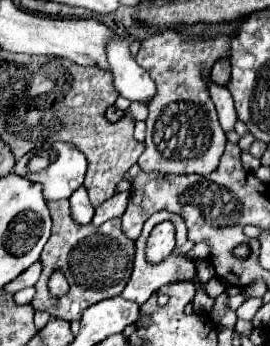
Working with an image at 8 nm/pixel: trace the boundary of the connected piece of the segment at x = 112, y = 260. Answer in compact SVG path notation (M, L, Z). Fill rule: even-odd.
M69 200L47 202L47 206L51 210L53 230L51 230L49 242L45 244L41 254L41 262L45 268L43 268L39 282L35 284L37 294L31 302L31 306L35 310L49 312L55 318L63 318L67 322L81 320L81 314L85 308L89 308L91 304L95 304L99 300L119 296L123 292L123 288L131 276L131 270L133 270L135 244L133 244L133 240L123 236L121 218L107 220L99 228L95 228L93 224L77 226L69 214ZM55 268L63 270L63 274L71 286L69 294L65 294L61 298L49 298L49 292L47 292L47 278Z

